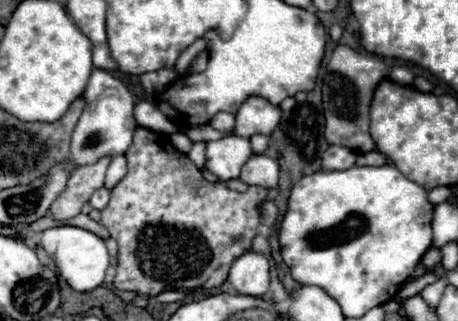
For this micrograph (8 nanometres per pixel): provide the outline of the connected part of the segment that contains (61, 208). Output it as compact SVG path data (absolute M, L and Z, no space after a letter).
M110 156L100 158L92 166L76 166L68 178L68 186L64 188L64 194L56 198L50 206L50 214L56 220L68 220L80 214L82 206L90 200L92 192L104 186L104 174L110 164Z

